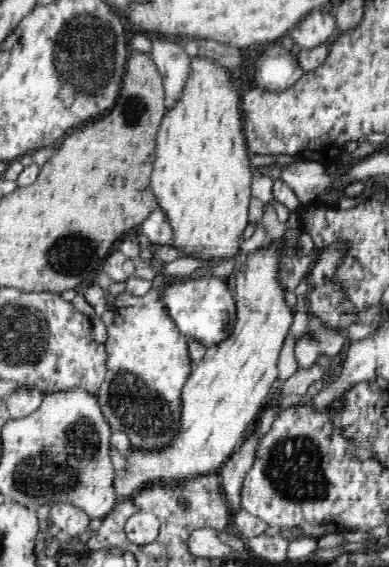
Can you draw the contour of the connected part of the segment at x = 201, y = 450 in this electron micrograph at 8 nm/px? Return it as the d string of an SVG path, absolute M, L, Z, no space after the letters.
M280 240L269 244L270 246L262 246L248 258L238 261L230 283L236 301L236 320L228 338L216 342L216 346L208 346L202 360L193 366L188 375L182 389L179 431L171 443L161 449L152 450L130 446L125 467L121 471L113 472L113 485L118 500L130 498L134 492L154 482L181 482L218 471L245 440L244 432L249 430L266 407L272 384L277 378L278 356L284 346L284 340L289 336L294 316L294 311L288 306L283 288L277 279L280 272L279 243Z

